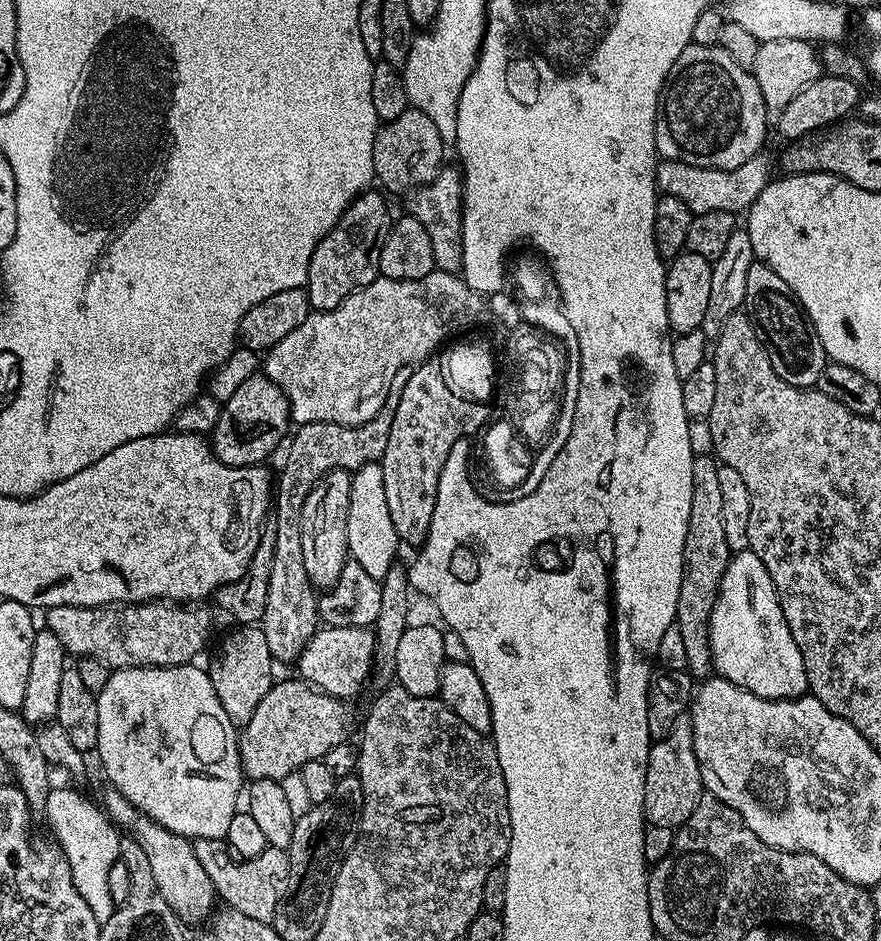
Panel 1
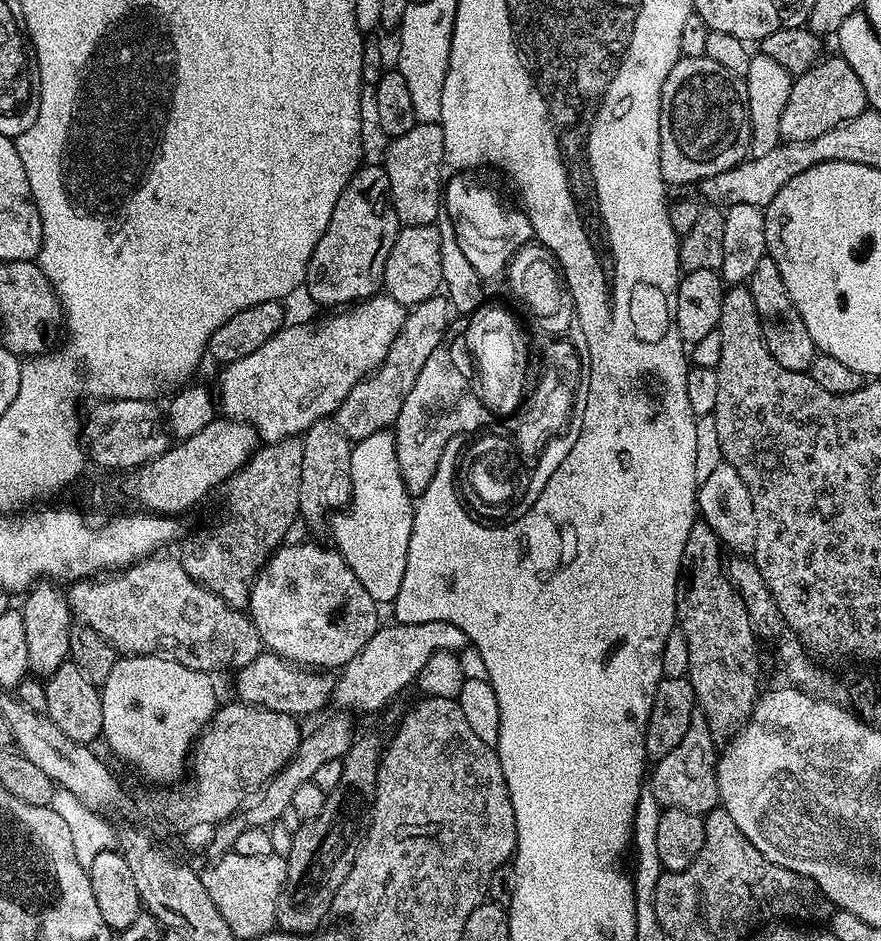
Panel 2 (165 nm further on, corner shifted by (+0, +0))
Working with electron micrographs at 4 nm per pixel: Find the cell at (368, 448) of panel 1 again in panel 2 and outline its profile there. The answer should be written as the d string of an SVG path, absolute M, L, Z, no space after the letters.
M437 294L415 305L405 315L402 330L398 330L384 361L376 371L359 380L354 390L350 390L350 394L346 394L346 398L336 407L336 425L349 442L370 438L370 434L378 434L395 425L398 410L402 410L402 402L410 394L422 366L426 366L426 358L430 358L430 354L434 354L436 347L446 338L447 332L444 331L448 328L448 312L450 301L447 295Z

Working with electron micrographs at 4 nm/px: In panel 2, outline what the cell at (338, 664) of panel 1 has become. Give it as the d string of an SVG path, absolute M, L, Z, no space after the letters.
M267 650L261 651L252 664L235 673L236 692L249 706L287 712L289 716L303 718L307 712L316 712L334 696L334 680L327 671L309 670L303 666L290 666L287 660Z

